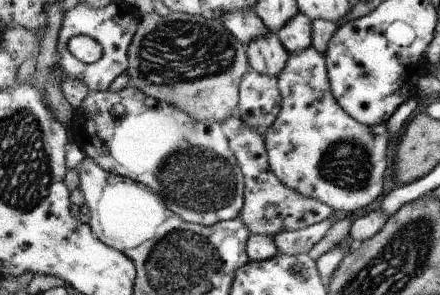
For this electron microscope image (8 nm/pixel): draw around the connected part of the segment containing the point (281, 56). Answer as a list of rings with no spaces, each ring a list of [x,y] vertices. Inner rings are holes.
[[[269,31],[264,37],[252,39],[250,45],[247,46],[252,70],[278,79],[278,75],[286,67],[289,56],[286,49],[282,47],[282,43],[278,41],[278,34]]]

